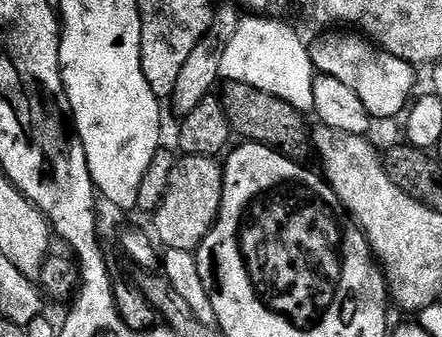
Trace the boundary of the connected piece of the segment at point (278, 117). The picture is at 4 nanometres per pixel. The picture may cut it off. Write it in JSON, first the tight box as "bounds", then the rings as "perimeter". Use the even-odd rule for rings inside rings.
{"bounds":[219,81,313,162],"perimeter":[[[229,81],[223,86],[224,93],[219,94],[224,105],[226,118],[233,134],[244,141],[253,141],[278,150],[291,161],[307,162],[313,156],[312,135],[307,125],[305,114],[299,113],[286,99],[278,99],[278,95],[270,95],[266,91],[258,91],[258,87],[250,87],[246,83]]]}

